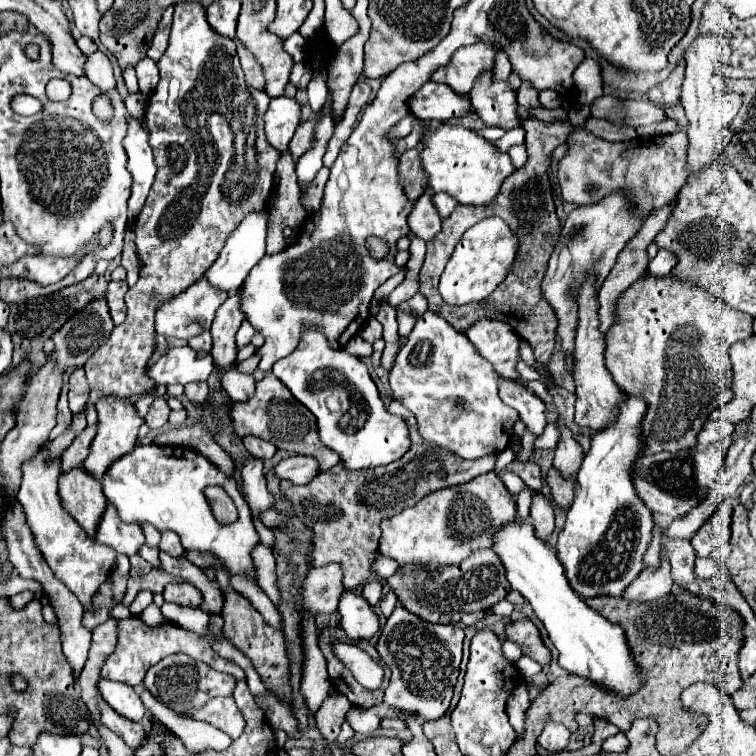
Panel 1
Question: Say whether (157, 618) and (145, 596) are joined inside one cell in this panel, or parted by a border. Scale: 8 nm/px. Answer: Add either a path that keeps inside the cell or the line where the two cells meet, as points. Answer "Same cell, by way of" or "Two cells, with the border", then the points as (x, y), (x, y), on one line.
Two cells, with the border (138, 615), (143, 610), (145, 610), (145, 608), (148, 608), (153, 603)

